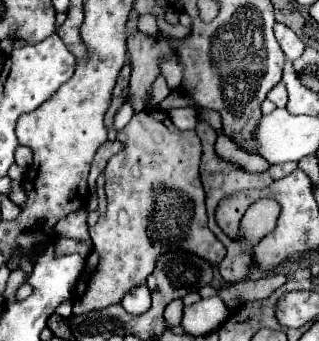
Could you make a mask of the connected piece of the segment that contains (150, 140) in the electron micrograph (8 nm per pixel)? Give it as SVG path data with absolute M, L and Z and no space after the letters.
M144 110L140 114L134 114L126 128L118 132L118 140L124 144L124 150L114 154L106 164L108 204L96 226L90 228L94 250L86 258L86 270L76 286L74 314L88 314L92 310L102 310L110 304L118 304L134 286L144 284L156 266L156 256L166 252L166 244L170 240L178 240L184 250L194 252L212 264L218 264L226 256L224 244L208 228L204 188L198 176L202 158L202 144L198 134L194 130L178 130L166 112Z

